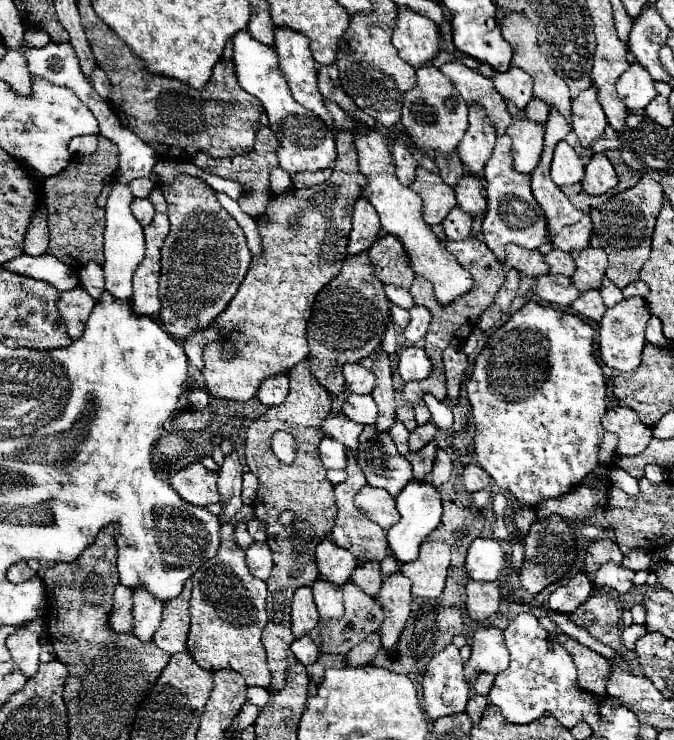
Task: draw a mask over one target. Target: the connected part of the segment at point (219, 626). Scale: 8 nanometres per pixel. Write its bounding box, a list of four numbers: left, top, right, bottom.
[188,505,270,687]

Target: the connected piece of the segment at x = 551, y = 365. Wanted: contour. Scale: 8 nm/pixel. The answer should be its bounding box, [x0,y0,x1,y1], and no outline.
[466,303,606,509]

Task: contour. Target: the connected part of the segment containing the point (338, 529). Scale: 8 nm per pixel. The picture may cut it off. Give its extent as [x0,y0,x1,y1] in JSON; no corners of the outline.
[332,453,388,563]

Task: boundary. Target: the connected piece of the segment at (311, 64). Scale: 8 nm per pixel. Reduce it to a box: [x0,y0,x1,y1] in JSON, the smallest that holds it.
[274,27,332,127]

